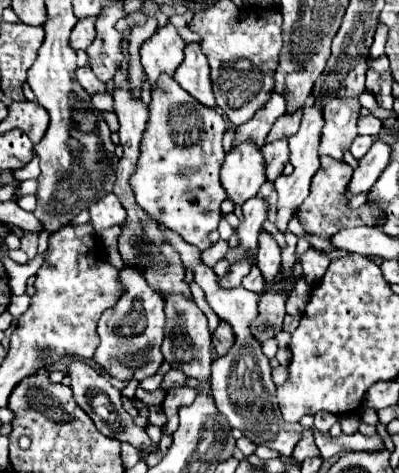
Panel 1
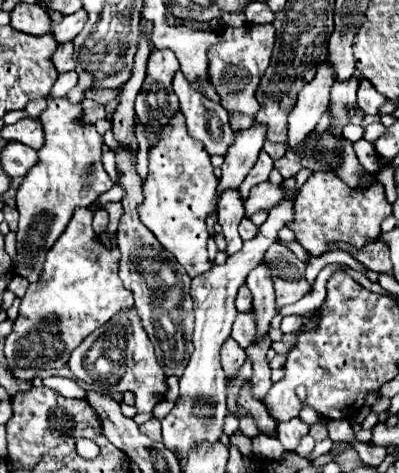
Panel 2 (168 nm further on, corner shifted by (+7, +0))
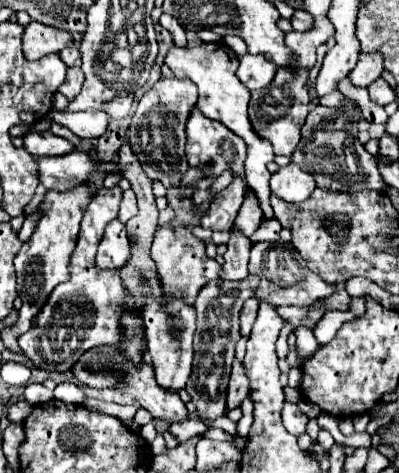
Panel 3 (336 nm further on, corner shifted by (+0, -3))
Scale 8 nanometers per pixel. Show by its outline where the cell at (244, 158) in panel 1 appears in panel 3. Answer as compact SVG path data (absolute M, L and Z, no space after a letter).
M231 230L231 240L227 242L227 252L223 254L225 264L219 272L219 278L223 280L243 280L249 264L249 252L251 252L251 240L243 236L241 230Z

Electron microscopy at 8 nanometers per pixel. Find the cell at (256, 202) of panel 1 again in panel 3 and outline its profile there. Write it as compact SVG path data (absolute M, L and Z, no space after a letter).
M287 164L271 176L271 192L285 202L303 202L315 190L315 180L311 174Z

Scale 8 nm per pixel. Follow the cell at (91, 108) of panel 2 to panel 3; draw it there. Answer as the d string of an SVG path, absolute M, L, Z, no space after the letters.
M51 110L53 122L59 122L67 126L75 136L79 138L99 138L107 130L107 114L101 110L89 110L89 112L67 112L67 110Z

